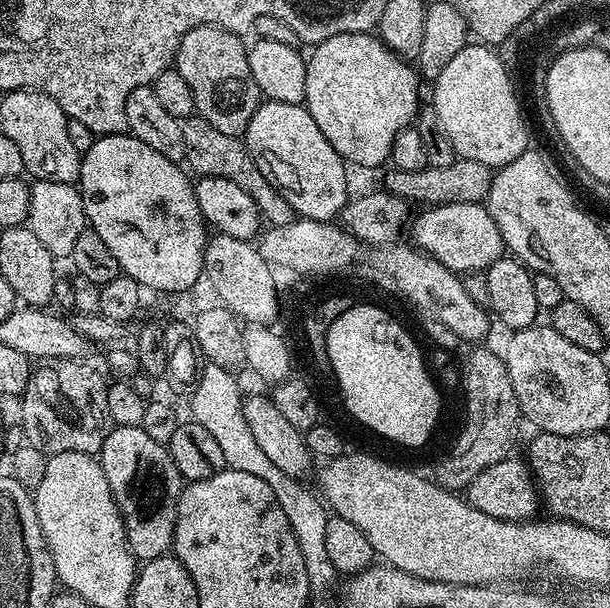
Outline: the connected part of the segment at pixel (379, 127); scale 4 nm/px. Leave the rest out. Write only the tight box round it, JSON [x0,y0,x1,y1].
[303,31,422,168]

